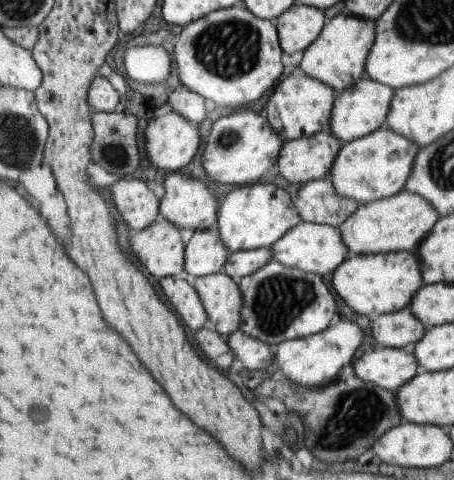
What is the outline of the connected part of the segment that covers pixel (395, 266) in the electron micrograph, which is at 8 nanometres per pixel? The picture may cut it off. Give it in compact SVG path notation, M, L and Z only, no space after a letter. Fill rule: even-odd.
M415 250L357 254L333 271L331 286L357 314L389 314L409 306L411 299L423 286L422 271Z

